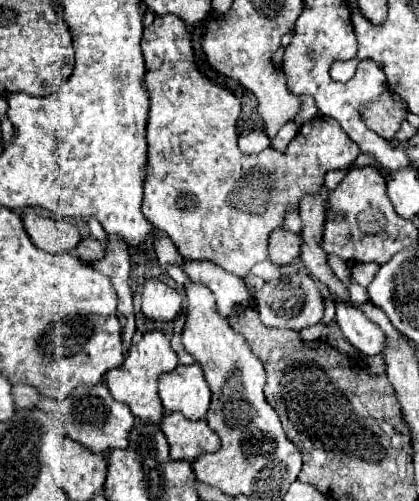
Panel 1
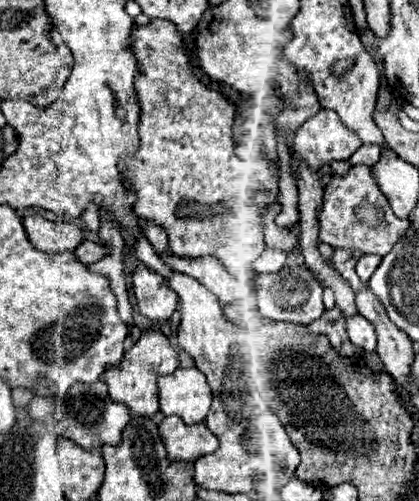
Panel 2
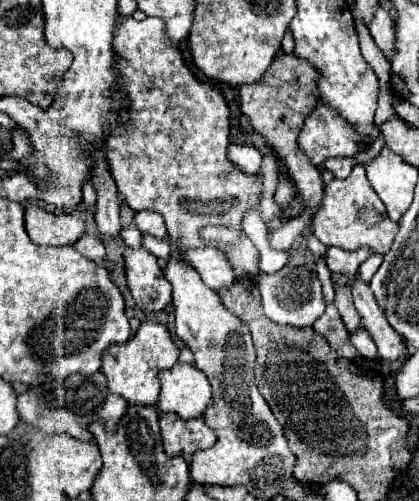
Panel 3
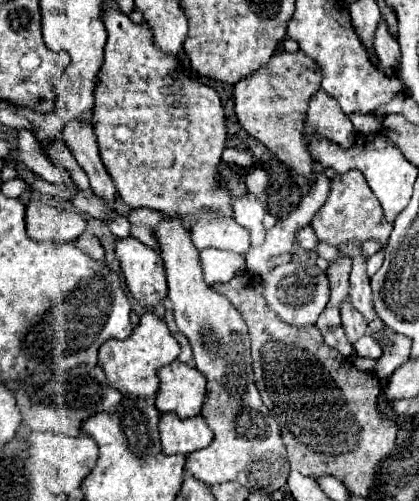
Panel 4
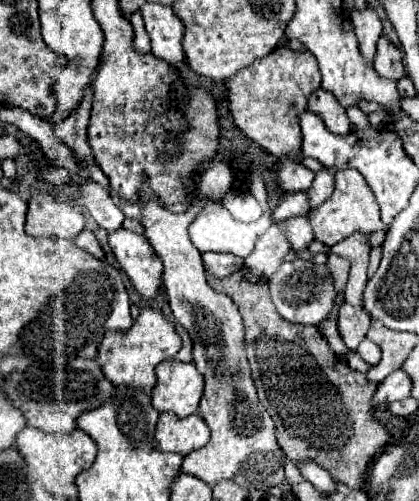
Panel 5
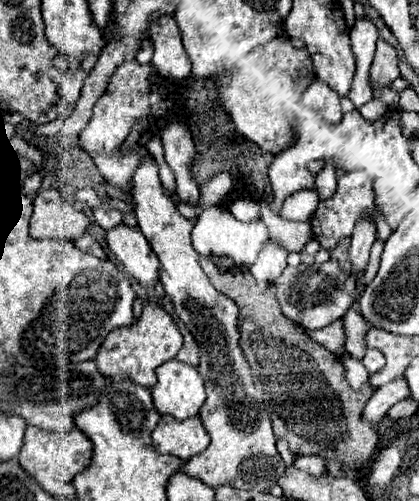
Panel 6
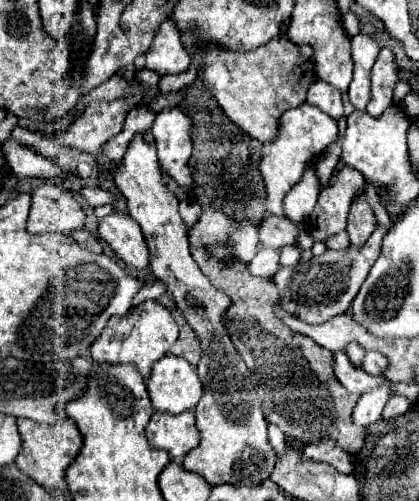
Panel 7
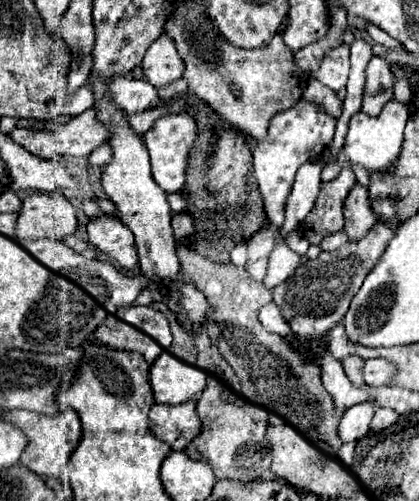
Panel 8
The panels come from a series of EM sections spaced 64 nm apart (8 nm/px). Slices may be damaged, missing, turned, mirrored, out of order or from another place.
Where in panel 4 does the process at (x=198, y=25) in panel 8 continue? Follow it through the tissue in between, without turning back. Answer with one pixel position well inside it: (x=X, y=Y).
(x=272, y=106)

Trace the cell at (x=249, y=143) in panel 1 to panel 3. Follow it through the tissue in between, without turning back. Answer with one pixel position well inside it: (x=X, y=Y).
(x=248, y=159)

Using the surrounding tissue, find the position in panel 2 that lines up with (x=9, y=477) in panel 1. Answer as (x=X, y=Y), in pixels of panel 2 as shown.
(x=9, y=481)

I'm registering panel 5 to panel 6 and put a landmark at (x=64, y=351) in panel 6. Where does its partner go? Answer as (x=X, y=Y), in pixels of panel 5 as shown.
(x=61, y=348)

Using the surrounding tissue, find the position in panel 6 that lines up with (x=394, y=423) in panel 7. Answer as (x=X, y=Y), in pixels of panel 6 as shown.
(x=397, y=426)

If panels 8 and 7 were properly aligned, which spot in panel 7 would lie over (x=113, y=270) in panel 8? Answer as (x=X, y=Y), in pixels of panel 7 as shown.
(x=119, y=262)

